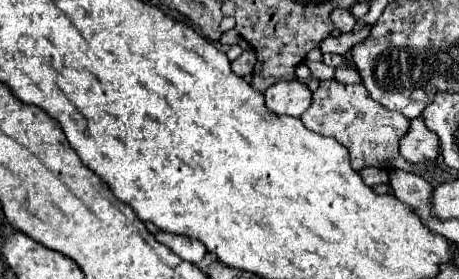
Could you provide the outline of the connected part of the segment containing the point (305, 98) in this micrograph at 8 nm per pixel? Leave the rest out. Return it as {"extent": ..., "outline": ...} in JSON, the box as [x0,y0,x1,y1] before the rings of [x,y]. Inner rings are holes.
{"extent":[266,80,312,116],"outline":[[[292,80],[292,82],[276,82],[266,90],[266,108],[274,114],[286,116],[300,116],[308,110],[312,102],[312,94],[306,84]]]}

